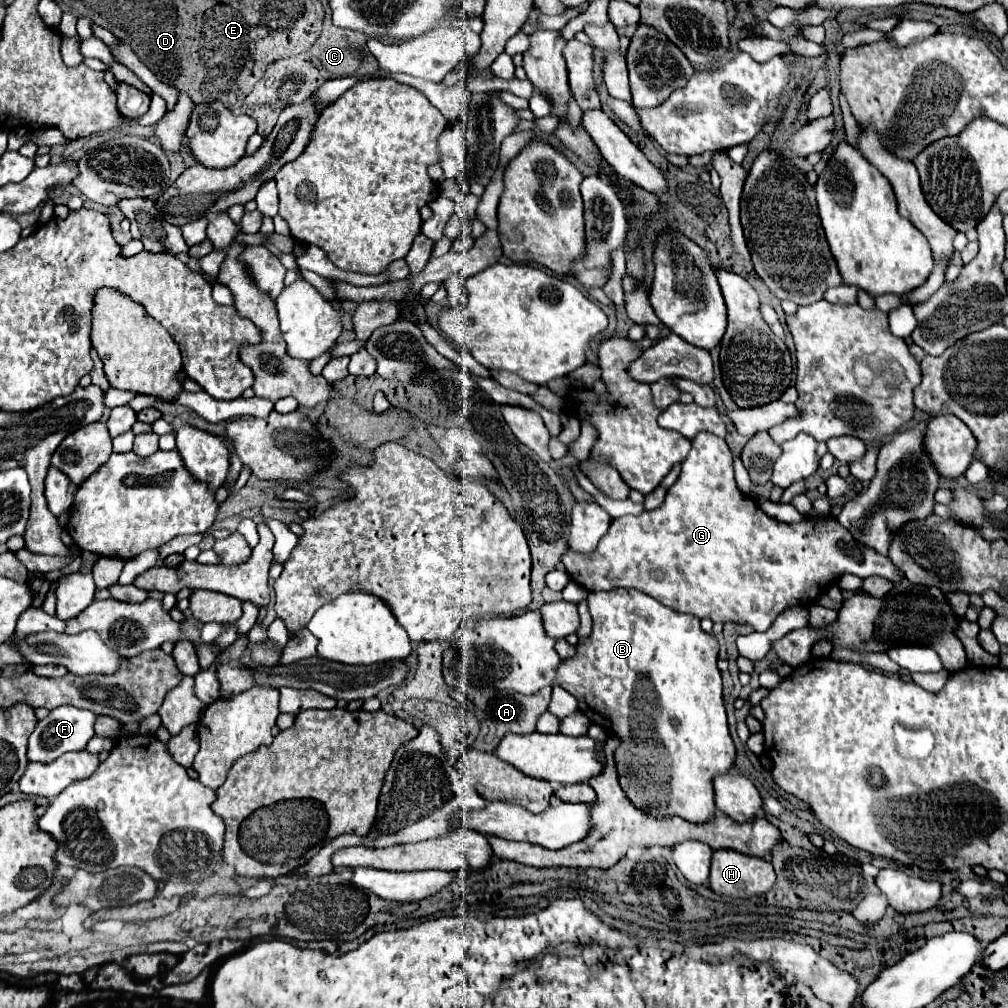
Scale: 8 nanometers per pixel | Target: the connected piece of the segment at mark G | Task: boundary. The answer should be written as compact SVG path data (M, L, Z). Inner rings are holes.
M699 433L691 445L693 447L683 461L681 475L669 487L661 507L643 511L637 517L625 515L613 519L607 535L591 553L567 551L563 555L561 563L573 581L589 591L633 587L655 597L671 609L693 613L699 619L709 617L715 623L733 621L739 625L749 625L755 631L767 631L785 611L785 607L807 607L815 603L833 583L837 583L847 573L859 579L877 575L895 585L905 579L905 575L889 557L879 555L875 549L861 541L855 541L853 535L835 517L811 517L799 523L781 523L767 517L755 499L737 489L731 451L725 439L711 433Z

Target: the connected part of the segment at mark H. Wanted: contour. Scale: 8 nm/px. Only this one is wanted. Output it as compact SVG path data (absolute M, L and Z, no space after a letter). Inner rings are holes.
M717 849L711 861L709 887L719 895L751 897L767 893L775 871L767 857L753 857L733 849Z

